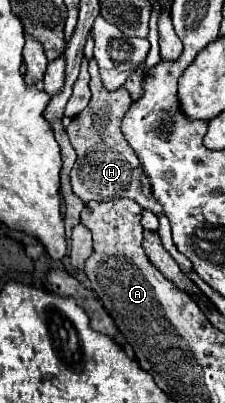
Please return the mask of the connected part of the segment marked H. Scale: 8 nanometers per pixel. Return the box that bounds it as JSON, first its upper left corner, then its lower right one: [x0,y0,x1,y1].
[66,60,162,216]

